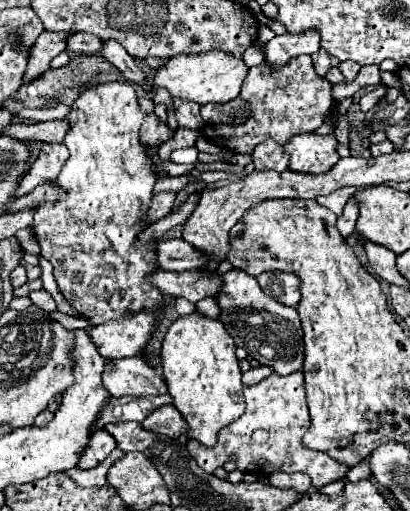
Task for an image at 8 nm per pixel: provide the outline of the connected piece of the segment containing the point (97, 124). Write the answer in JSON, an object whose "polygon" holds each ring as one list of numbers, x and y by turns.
{"polygon":[[102,83,98,87,88,87,74,101,74,109,66,119,72,127,64,139,64,145,70,149,70,159,56,179,56,185,64,189,66,199,52,205,42,205,32,223,42,255,54,267,58,289,78,311,78,315,86,317,94,327,130,313,158,311,162,293,146,279,146,275,158,271,156,241,136,247,138,235,148,227,144,217,152,205,156,183,146,149,138,139,138,129,144,115,138,109,136,89,130,83]]}

